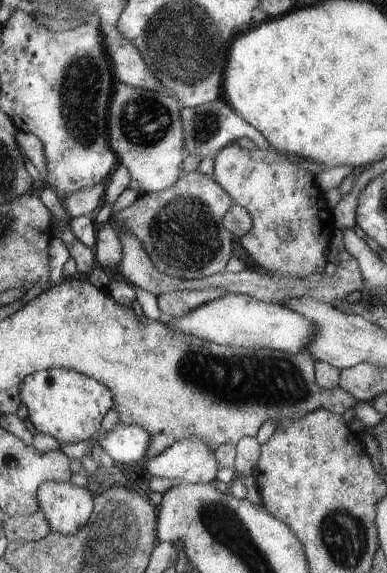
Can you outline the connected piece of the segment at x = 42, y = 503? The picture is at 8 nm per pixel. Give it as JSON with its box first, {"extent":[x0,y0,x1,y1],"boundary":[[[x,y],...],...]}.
{"extent":[37,482,93,536],"boundary":[[[45,482],[37,488],[39,512],[45,514],[53,534],[75,536],[93,516],[87,488]]]}

